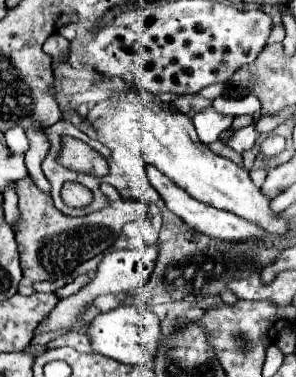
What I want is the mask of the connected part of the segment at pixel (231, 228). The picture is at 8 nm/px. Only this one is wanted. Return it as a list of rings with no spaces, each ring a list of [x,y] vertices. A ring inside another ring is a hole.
[[[146,166],[148,170],[148,178],[150,178],[150,184],[158,190],[158,194],[164,198],[166,206],[178,216],[182,218],[182,222],[186,226],[190,226],[192,230],[200,232],[200,234],[206,234],[214,240],[222,240],[222,242],[252,242],[252,240],[264,240],[266,238],[266,232],[262,228],[258,228],[256,224],[250,224],[226,210],[218,210],[214,206],[208,206],[196,198],[192,198],[184,188],[176,186],[170,178],[164,178],[164,174],[160,170],[156,170],[154,166]]]

